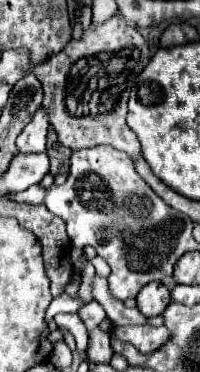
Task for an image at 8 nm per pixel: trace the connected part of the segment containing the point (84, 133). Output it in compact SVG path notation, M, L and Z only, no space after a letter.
M110 17L102 25L90 25L78 41L70 41L66 49L36 65L34 75L42 83L44 105L50 109L50 125L56 129L58 141L72 151L112 145L130 157L138 157L140 144L126 123L126 103L136 77L148 61L148 43L136 27Z

